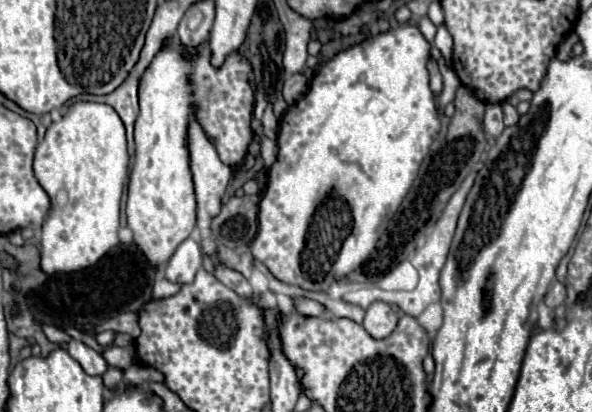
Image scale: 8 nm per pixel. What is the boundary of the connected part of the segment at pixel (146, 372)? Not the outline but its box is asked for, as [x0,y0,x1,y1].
[124,365,164,385]

